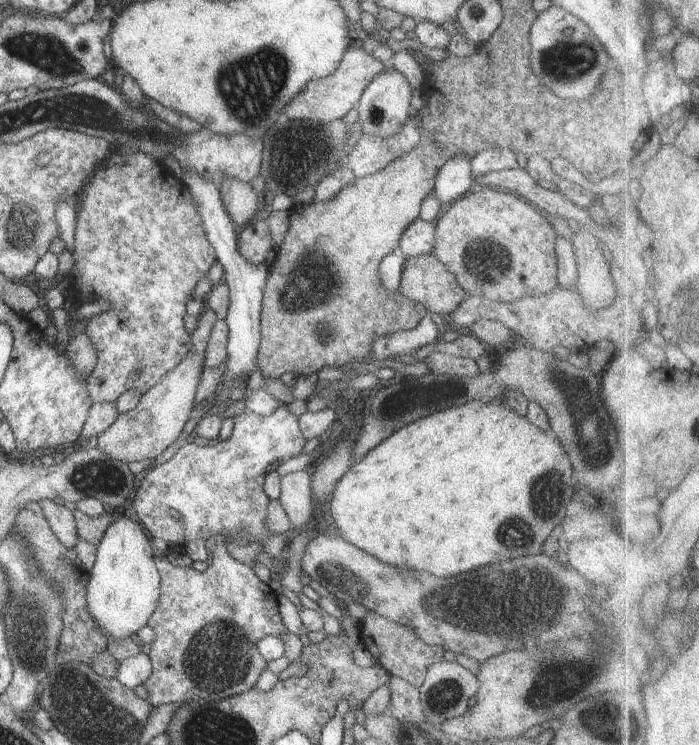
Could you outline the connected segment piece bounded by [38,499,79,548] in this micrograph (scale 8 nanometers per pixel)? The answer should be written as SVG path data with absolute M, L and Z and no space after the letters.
M47 499L40 500L38 504L40 504L46 521L58 541L64 544L66 548L75 548L79 540L78 532L76 532L76 520L72 510Z

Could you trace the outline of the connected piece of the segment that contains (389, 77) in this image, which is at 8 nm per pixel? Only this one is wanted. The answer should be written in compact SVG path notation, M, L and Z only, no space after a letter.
M392 65L390 70L380 72L363 91L362 97L355 106L358 112L358 118L355 122L355 128L360 134L368 134L372 138L390 138L402 130L406 120L410 118L413 112L411 98L413 89L408 84L406 76L401 74Z

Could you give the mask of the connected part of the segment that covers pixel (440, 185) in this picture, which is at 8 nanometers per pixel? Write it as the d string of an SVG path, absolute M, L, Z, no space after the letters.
M458 154L448 160L435 177L434 198L440 200L444 207L461 199L476 187L470 170L471 158L466 154Z

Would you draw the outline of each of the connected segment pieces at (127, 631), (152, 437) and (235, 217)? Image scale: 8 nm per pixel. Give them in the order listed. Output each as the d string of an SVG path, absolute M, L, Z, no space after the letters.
M115 514L114 522L106 528L102 540L97 545L96 563L90 571L91 578L87 585L88 611L94 624L98 626L98 630L114 640L131 638L140 628L148 625L150 616L158 608L161 577L155 566L153 543L150 541L151 537L145 532L142 524L138 524L126 516Z
M207 308L203 310L197 317L196 330L190 335L192 348L184 356L184 360L172 372L168 372L156 386L144 393L133 410L118 414L114 423L98 434L97 448L112 459L128 465L140 460L154 461L179 438L195 406L200 374L205 368L204 358L208 338L217 320L218 317L213 310Z
M224 178L219 185L220 196L226 212L237 230L242 230L264 213L262 195L248 182Z

